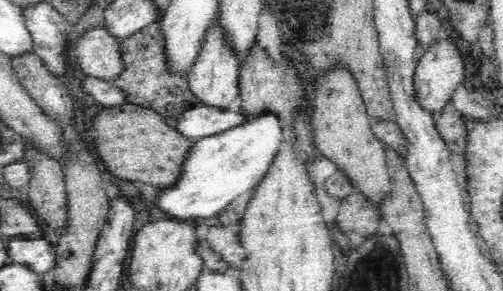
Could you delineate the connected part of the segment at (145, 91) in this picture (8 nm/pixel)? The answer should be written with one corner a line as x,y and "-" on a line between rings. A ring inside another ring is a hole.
154,22
143,30
122,40
122,53
124,53
124,72
112,79
116,87
126,91
126,102
150,107
160,115
178,118
181,112
196,106
198,98
190,89
189,75
182,71
172,71
168,57
166,57
166,37
161,22

